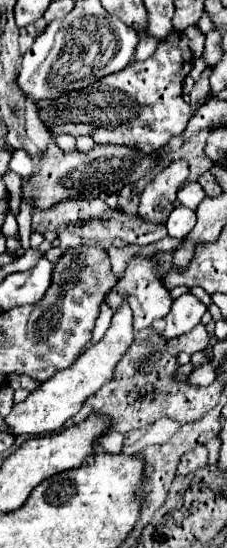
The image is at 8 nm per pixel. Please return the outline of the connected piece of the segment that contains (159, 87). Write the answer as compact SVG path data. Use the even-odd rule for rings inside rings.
M183 32L171 34L159 42L157 52L145 62L133 62L127 70L93 82L87 88L61 94L55 100L43 100L37 108L39 120L57 138L71 134L73 138L91 136L95 144L115 144L137 148L153 154L163 148L171 136L181 134L191 118L191 108L183 100L183 80L193 68L193 54Z

